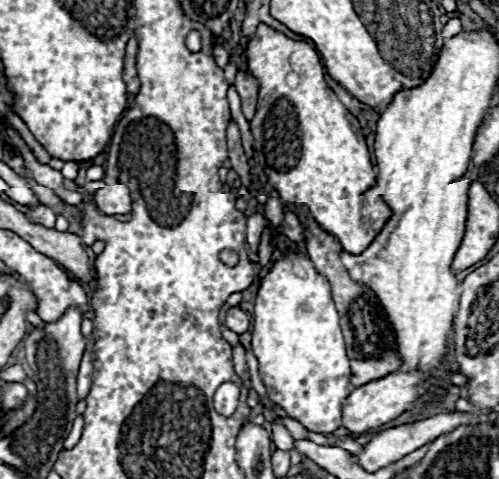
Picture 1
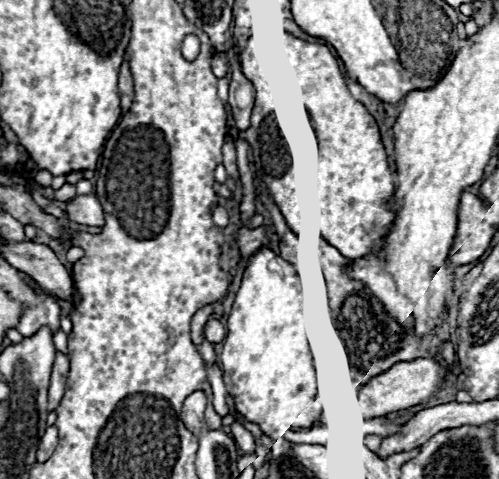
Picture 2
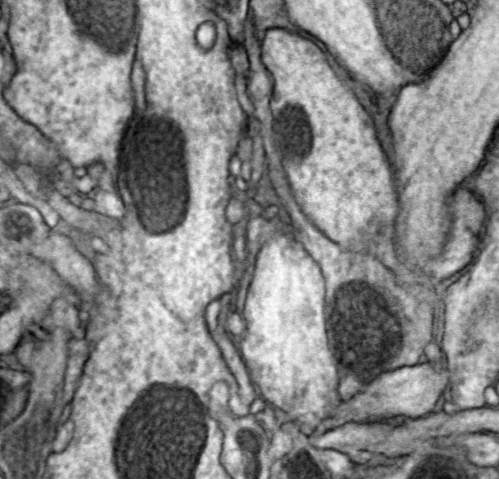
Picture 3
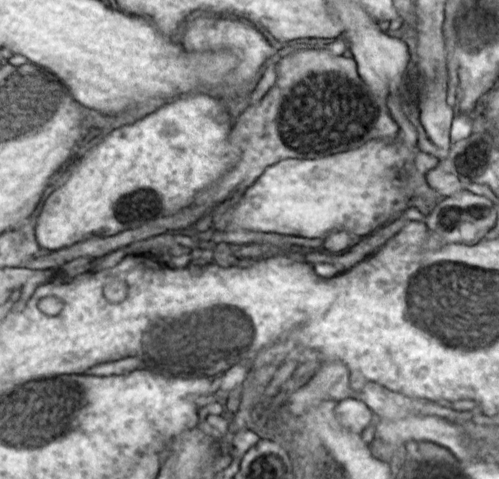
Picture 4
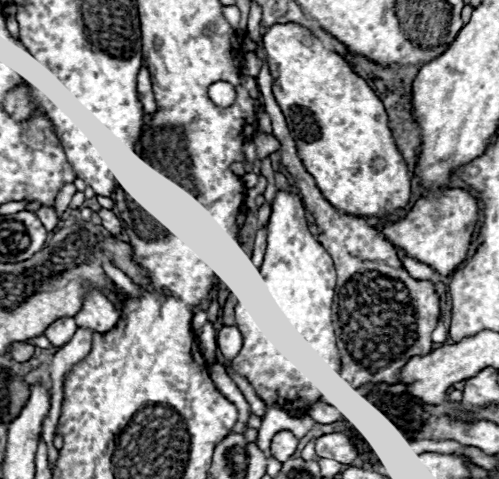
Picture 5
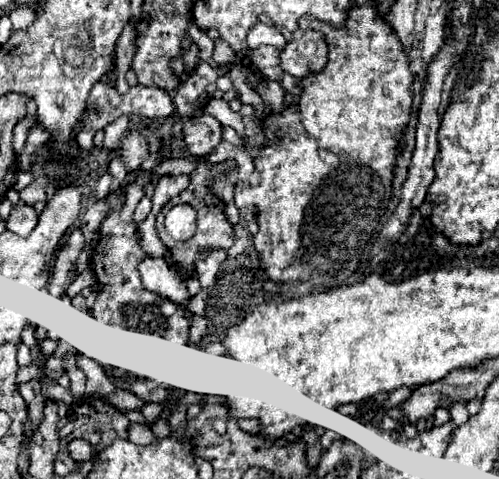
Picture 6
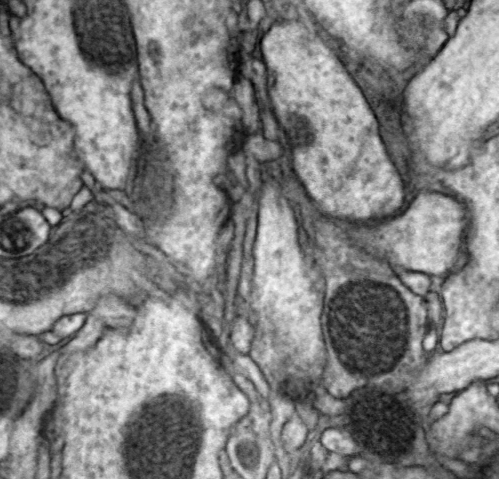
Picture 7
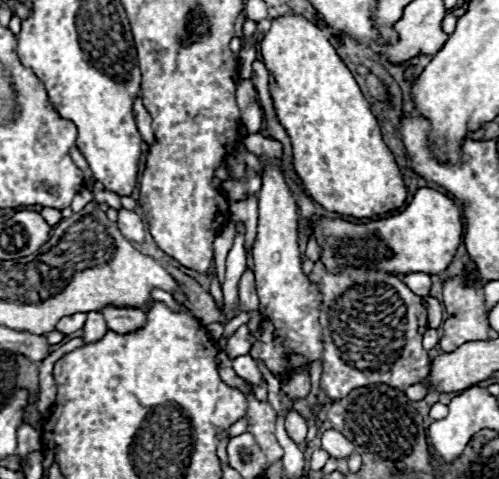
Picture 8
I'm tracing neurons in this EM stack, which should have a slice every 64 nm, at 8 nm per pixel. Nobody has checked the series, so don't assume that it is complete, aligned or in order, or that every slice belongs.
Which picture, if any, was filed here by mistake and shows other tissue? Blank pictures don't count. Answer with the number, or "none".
6

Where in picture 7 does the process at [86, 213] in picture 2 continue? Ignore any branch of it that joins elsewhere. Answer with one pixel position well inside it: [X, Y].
[124, 218]

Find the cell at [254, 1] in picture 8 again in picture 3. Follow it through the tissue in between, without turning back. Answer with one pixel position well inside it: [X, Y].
[366, 327]

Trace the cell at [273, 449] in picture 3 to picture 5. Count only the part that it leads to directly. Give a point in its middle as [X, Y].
[283, 446]

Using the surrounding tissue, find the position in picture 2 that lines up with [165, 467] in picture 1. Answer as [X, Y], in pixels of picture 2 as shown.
[133, 478]

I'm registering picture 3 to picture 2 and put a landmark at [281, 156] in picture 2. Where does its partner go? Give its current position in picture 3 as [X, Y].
[298, 146]

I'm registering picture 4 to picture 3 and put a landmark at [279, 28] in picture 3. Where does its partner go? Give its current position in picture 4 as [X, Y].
[36, 234]

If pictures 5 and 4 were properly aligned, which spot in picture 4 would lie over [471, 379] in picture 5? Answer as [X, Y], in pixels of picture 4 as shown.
[376, 14]

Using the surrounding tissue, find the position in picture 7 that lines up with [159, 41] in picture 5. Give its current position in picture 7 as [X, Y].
[154, 46]

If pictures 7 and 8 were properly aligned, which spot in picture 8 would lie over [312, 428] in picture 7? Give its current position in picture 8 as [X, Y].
[312, 428]

